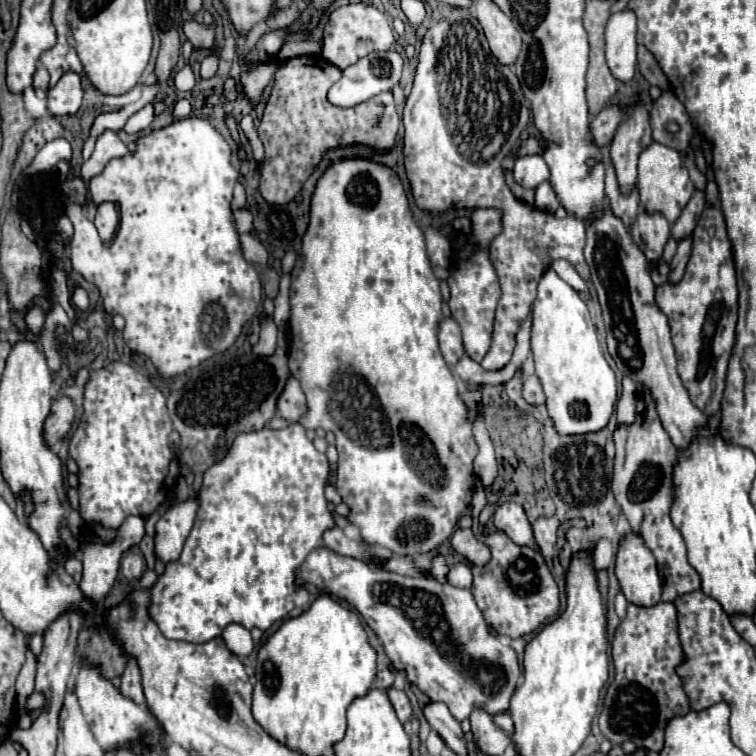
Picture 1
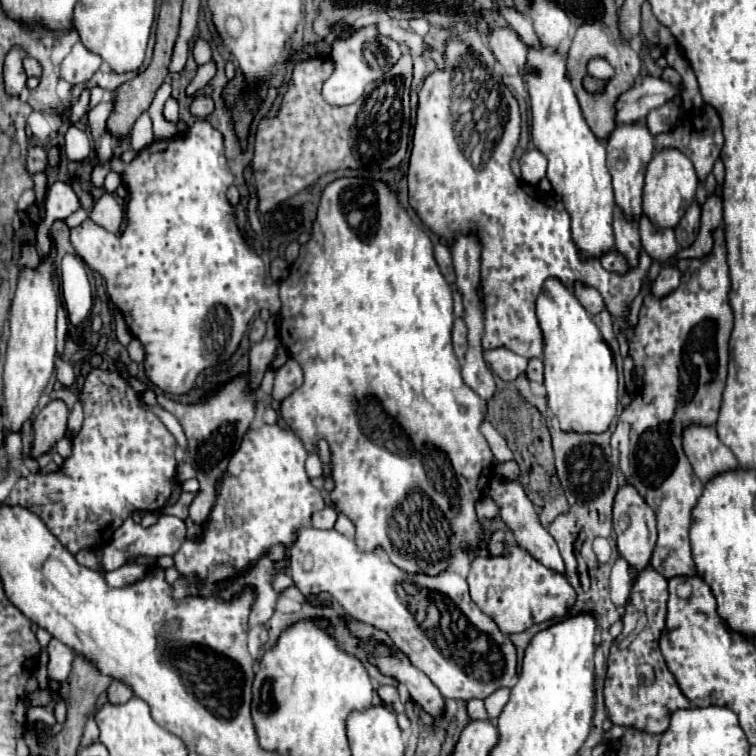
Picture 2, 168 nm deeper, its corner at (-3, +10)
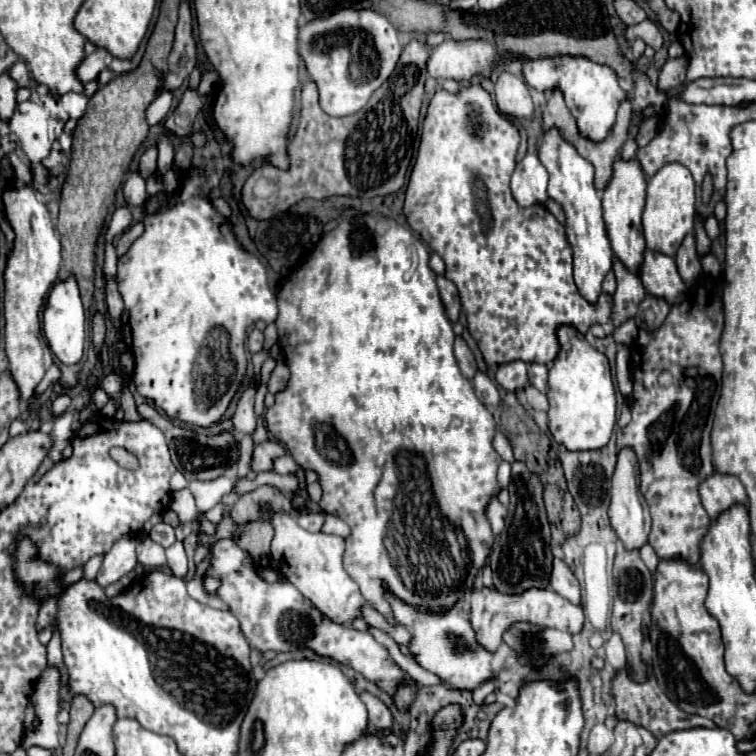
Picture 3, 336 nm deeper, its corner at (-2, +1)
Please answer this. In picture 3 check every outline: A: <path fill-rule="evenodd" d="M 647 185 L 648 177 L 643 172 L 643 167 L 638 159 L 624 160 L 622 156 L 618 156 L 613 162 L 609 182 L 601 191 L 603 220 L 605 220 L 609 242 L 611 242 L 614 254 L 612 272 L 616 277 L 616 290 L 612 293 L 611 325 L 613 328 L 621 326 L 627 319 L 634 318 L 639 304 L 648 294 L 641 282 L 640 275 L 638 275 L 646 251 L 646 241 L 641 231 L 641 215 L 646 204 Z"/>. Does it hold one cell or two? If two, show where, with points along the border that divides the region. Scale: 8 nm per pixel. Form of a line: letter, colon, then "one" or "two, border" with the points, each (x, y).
A: two, border (614, 256), (628, 268), (637, 272)

